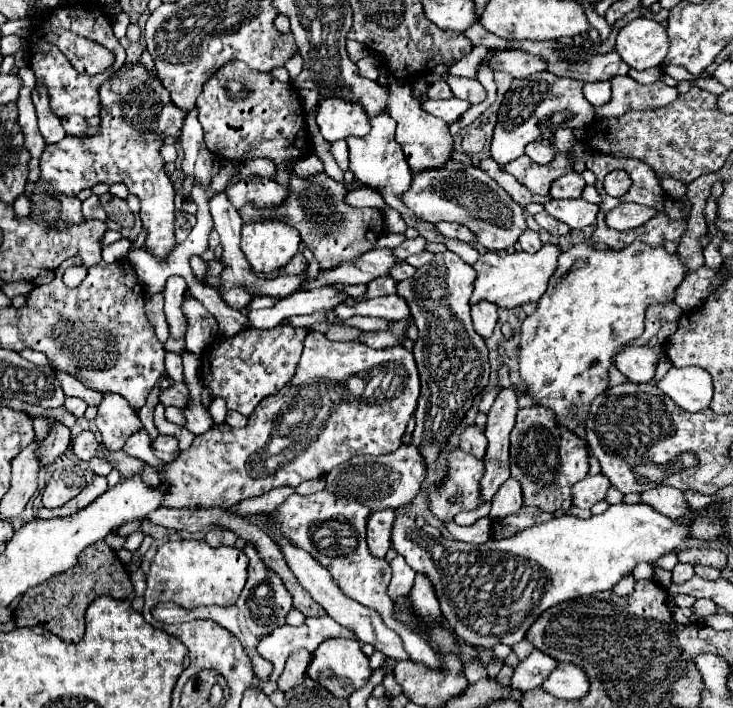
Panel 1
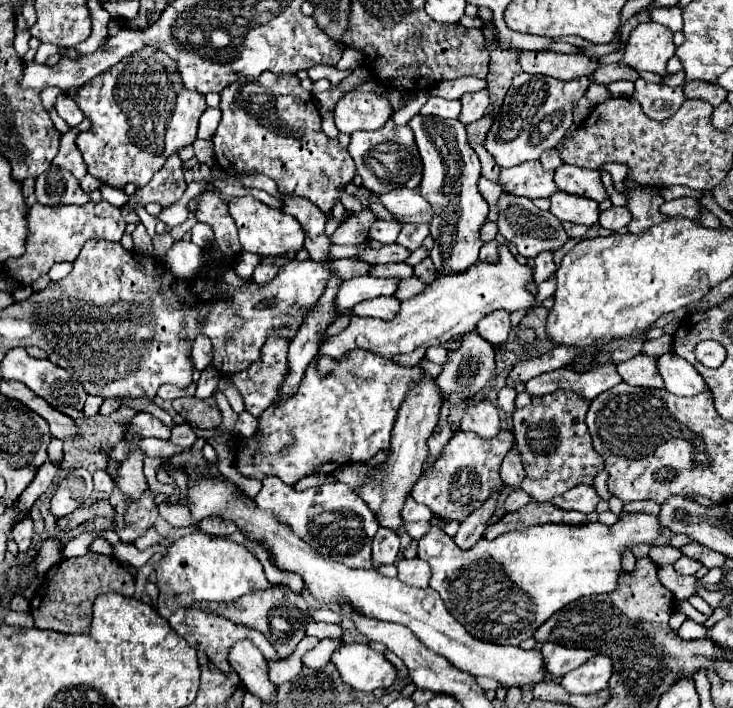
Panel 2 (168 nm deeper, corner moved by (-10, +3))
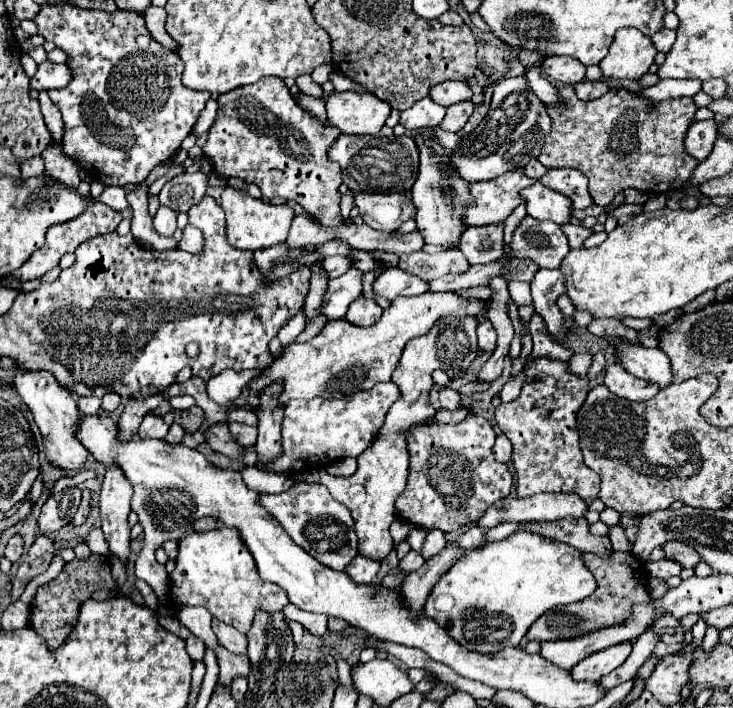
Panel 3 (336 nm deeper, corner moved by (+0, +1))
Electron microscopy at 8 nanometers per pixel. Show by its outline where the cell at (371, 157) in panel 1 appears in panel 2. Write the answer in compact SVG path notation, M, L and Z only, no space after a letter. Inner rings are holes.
M392 120L376 132L354 132L350 136L348 152L356 162L362 186L372 194L390 192L396 188L416 188L422 180L422 160L414 142L414 132L408 126L396 126Z

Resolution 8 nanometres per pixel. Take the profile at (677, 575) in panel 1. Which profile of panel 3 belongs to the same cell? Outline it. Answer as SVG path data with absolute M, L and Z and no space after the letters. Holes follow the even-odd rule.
M658 560L658 562L648 562L646 564L648 568L648 574L654 576L654 578L660 578L660 580L666 580L670 576L678 576L682 572L682 566L674 560Z

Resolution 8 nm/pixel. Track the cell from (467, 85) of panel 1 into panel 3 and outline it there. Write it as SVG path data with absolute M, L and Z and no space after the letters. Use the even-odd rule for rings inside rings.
M464 100L462 104L452 104L440 124L442 130L448 130L448 132L458 132L464 128L464 124L468 122L470 118L470 112L474 110L472 106L472 100Z

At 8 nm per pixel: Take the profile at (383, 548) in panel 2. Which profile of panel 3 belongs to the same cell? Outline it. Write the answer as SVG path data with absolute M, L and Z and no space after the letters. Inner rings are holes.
M358 554L348 566L346 566L346 572L350 572L352 580L356 582L372 582L374 576L378 574L380 570L380 564L376 560L366 560L366 556Z

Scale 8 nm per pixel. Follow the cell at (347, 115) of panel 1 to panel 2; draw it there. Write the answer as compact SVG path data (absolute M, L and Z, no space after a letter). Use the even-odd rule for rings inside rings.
M350 92L342 96L334 108L336 128L346 134L356 130L380 130L390 116L390 100L376 92Z

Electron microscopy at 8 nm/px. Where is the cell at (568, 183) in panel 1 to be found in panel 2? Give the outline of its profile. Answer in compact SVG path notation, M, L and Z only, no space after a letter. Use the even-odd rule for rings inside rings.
M564 164L554 172L554 182L560 190L576 196L584 196L596 202L604 202L608 198L604 184L600 180L600 170L588 170Z

